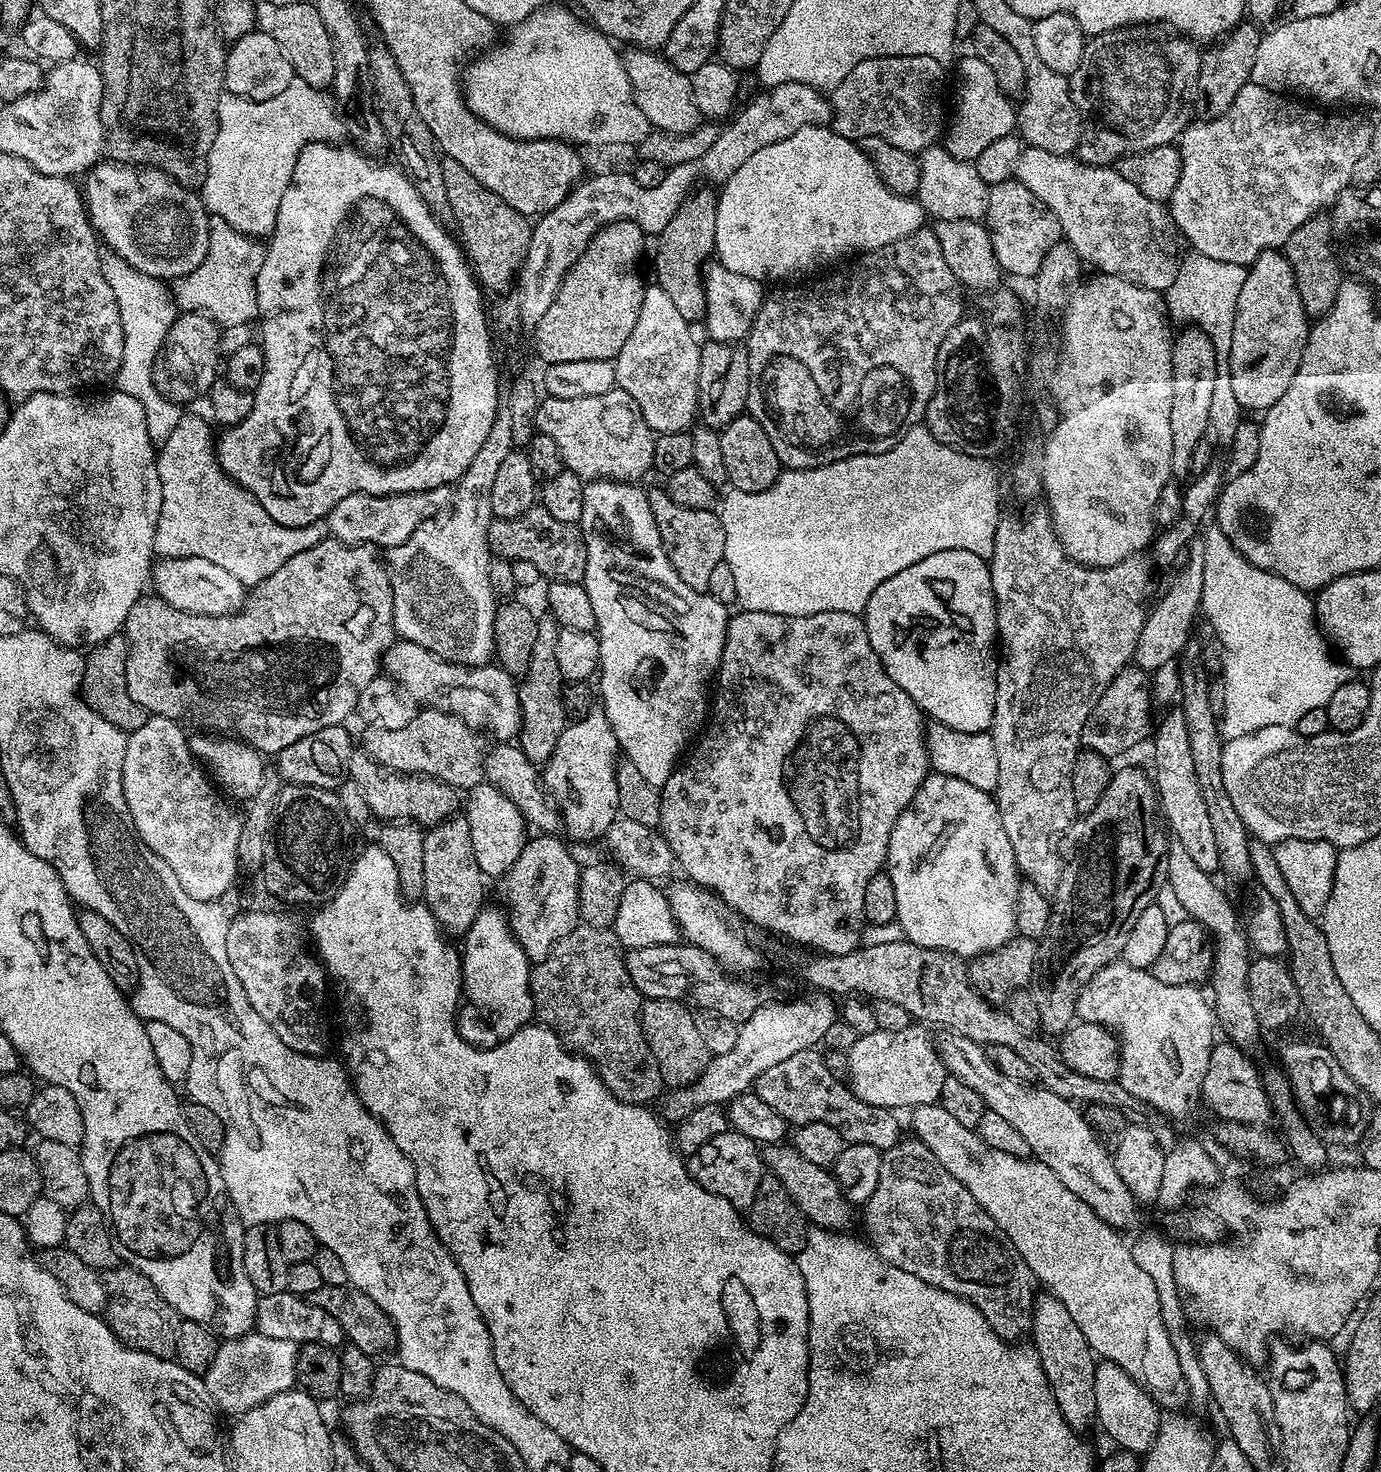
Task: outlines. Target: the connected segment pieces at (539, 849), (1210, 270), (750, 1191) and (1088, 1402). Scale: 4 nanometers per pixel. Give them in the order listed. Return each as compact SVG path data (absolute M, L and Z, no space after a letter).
M536 834L529 839L518 855L512 868L502 876L504 881L504 904L506 915L512 925L512 935L522 946L529 961L539 962L544 960L552 947L566 934L570 934L578 927L580 920L580 869L581 861L572 857L572 852L560 841L556 834Z
M1199 254L1183 257L1182 266L1177 270L1174 282L1163 291L1164 305L1168 308L1169 317L1177 320L1177 325L1192 325L1200 328L1208 337L1216 351L1216 381L1212 400L1232 400L1234 389L1230 387L1230 370L1228 369L1228 355L1230 354L1230 334L1234 330L1234 314L1238 306L1238 294L1242 290L1242 282L1246 282L1248 268L1234 262L1218 262L1218 258L1206 258Z
M731 1130L718 1134L718 1138L710 1138L706 1146L691 1153L686 1160L688 1173L710 1194L718 1194L726 1198L733 1206L741 1210L748 1209L754 1202L754 1194L758 1194L758 1182L766 1174L761 1149L755 1140L746 1138L746 1134L738 1134Z
M1037 1295L1032 1307L1030 1340L1048 1379L1050 1390L1058 1402L1058 1410L1062 1410L1062 1418L1066 1418L1071 1428L1077 1430L1090 1427L1096 1420L1094 1374L1098 1360L1082 1335L1082 1330L1078 1330L1078 1325L1074 1323L1074 1317L1068 1313L1066 1306L1062 1306L1062 1302L1058 1302L1056 1296Z

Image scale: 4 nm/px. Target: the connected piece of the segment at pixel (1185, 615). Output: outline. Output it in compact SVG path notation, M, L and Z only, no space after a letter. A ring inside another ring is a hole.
M1196 558L1187 566L1181 567L1175 573L1172 585L1164 592L1164 597L1157 602L1144 617L1142 634L1138 634L1135 667L1145 674L1153 674L1166 662L1176 660L1184 651L1191 634L1191 626L1201 615L1202 609L1202 574L1204 573L1203 559Z

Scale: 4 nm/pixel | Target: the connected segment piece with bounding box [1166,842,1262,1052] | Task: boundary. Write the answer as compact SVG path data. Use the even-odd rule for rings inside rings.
M1172 842L1168 846L1166 858L1168 871L1167 887L1172 887L1172 896L1185 908L1191 919L1197 920L1208 931L1212 946L1212 970L1209 972L1208 984L1212 986L1211 1001L1213 1015L1229 1043L1245 1052L1252 1052L1260 1042L1262 1029L1254 1013L1253 1002L1249 992L1249 966L1251 964L1250 945L1245 925L1236 917L1228 896L1215 884L1213 877L1206 870L1194 863L1184 853L1182 846Z

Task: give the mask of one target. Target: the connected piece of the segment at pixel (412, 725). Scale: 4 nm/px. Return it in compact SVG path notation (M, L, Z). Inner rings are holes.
M424 708L399 730L368 728L365 733L363 751L383 768L390 768L393 772L433 776L457 790L469 790L484 780L485 737L448 712Z

